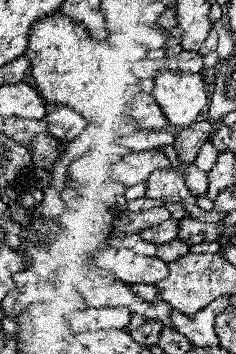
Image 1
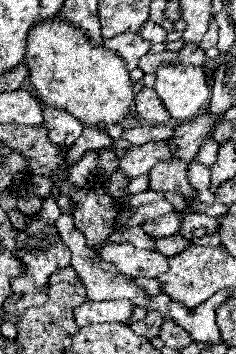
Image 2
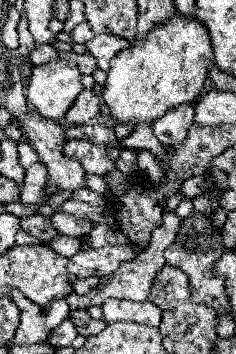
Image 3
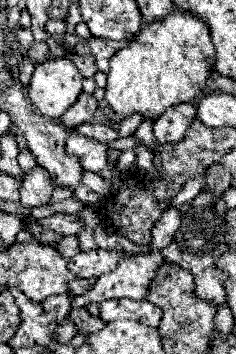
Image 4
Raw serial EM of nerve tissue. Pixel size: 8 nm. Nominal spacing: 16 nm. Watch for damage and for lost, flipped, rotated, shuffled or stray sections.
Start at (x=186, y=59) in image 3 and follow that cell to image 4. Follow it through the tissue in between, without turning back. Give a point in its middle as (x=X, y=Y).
(x=167, y=65)

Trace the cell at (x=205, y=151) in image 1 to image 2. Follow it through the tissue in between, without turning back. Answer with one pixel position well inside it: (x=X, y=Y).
(x=207, y=153)

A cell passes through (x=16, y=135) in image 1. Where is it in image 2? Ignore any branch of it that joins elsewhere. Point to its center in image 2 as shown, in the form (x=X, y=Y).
(x=31, y=141)

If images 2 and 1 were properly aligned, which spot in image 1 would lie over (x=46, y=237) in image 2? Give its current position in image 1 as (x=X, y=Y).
(x=49, y=231)

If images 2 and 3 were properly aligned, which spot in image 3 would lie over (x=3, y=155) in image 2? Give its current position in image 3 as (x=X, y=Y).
(x=232, y=155)

